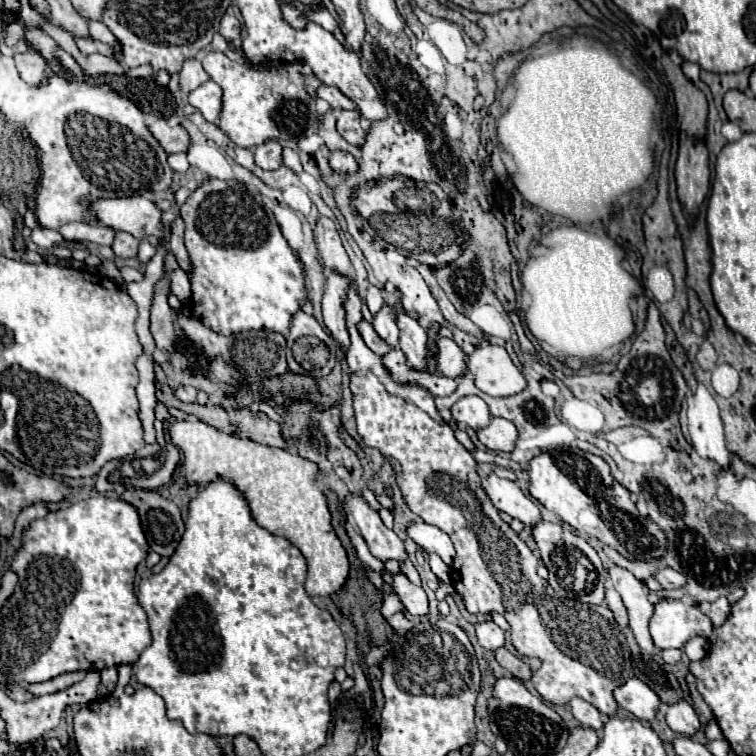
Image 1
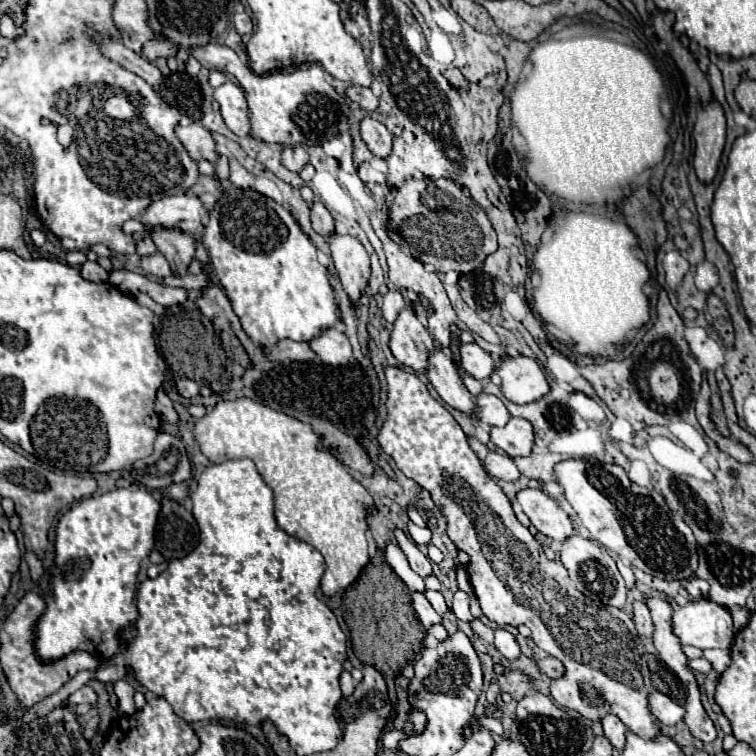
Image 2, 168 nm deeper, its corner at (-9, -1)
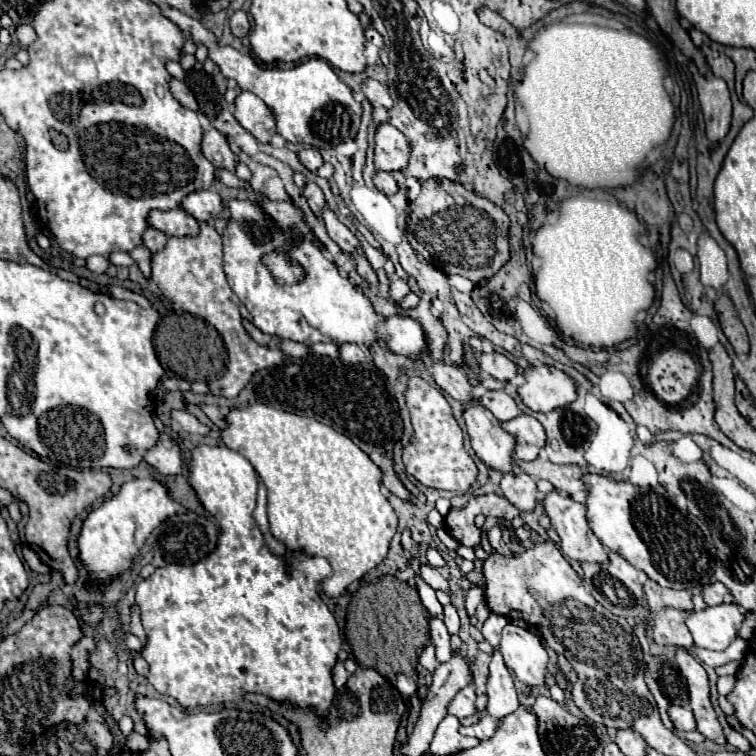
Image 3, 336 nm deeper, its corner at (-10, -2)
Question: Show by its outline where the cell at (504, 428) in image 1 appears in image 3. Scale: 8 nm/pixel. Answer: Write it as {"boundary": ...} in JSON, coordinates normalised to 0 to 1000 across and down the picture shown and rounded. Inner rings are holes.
{"boundary":[[[688,548],[680,556],[664,558],[664,566],[683,582],[680,603],[685,608],[706,608],[722,585],[717,561],[698,548]]]}

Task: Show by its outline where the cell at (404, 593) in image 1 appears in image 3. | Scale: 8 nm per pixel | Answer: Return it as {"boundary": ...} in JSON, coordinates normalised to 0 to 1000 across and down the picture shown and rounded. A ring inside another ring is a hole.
{"boundary":[[[598,799],[587,802],[587,825],[590,825],[590,831],[593,831],[593,836],[595,836],[595,839],[603,839],[603,836],[606,836],[606,831],[608,831],[606,810],[603,810],[603,804],[601,804]]]}

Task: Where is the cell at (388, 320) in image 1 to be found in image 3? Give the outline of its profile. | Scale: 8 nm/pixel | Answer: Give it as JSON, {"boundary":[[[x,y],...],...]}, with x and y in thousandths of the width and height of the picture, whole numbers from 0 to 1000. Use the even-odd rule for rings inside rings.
{"boundary":[[[521,368],[521,370],[519,370],[519,376],[516,376],[516,394],[519,394],[524,402],[529,402],[529,397],[532,397],[540,386],[542,386],[542,381],[540,381],[540,376],[537,376],[534,370],[529,370],[529,368]]]}

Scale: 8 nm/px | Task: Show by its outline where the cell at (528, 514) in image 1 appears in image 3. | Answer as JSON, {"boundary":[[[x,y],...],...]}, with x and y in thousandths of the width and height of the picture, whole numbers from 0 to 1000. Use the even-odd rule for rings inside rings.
{"boundary":[[[735,648],[722,653],[717,667],[733,704],[741,709],[746,735],[762,743],[799,743],[804,738],[794,714],[778,696],[772,667],[765,667]]]}

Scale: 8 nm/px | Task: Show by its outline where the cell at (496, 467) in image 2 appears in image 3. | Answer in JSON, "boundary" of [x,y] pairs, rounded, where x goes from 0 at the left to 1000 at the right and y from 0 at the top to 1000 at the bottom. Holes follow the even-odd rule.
{"boundary":[[[680,622],[680,624],[667,624],[664,635],[661,635],[661,646],[667,651],[667,656],[688,675],[688,677],[698,677],[709,669],[712,664],[712,648],[706,635],[690,624],[690,622]]]}

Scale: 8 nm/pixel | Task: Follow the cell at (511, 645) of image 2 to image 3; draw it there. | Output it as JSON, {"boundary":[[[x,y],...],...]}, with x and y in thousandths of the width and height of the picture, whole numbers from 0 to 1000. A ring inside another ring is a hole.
{"boundary":[[[672,825],[664,833],[661,862],[669,881],[680,886],[683,897],[693,907],[704,910],[709,905],[720,905],[725,865],[712,841],[701,839],[696,831]]]}

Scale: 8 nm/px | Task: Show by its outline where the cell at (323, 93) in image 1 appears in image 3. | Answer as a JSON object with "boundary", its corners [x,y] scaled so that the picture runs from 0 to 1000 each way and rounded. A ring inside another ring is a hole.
{"boundary":[[[481,106],[476,114],[479,124],[489,132],[489,138],[497,140],[508,140],[508,143],[519,143],[519,130],[513,124],[513,116],[508,111],[503,111],[500,106]]]}

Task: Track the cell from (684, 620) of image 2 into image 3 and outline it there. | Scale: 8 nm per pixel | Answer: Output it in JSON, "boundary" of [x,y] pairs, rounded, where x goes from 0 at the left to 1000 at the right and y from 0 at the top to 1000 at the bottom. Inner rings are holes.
{"boundary":[[[950,799],[950,802],[937,802],[929,810],[918,810],[918,807],[910,810],[907,828],[923,857],[955,862],[976,841],[981,820],[984,812],[976,810],[974,802]]]}

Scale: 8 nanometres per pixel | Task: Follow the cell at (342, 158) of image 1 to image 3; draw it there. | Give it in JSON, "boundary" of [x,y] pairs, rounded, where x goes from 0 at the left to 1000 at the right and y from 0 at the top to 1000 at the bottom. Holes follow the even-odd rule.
{"boundary":[[[497,225],[497,230],[495,230],[495,246],[503,254],[508,254],[511,259],[519,259],[526,251],[524,238],[519,235],[519,230],[516,228],[505,228],[505,225]]]}

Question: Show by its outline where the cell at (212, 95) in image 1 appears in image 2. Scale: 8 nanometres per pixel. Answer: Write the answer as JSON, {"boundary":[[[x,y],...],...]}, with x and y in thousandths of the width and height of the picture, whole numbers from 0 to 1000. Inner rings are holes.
{"boundary":[[[298,110],[298,112],[287,115],[284,134],[292,139],[292,152],[300,163],[300,168],[311,179],[316,179],[316,181],[332,179],[332,165],[327,157],[327,131],[316,112]]]}

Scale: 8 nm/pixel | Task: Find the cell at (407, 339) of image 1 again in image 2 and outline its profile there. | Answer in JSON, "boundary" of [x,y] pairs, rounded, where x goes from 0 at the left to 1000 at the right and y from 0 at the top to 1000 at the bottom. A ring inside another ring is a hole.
{"boundary":[[[575,459],[575,464],[567,472],[565,499],[567,499],[570,509],[578,515],[581,525],[594,538],[599,538],[599,541],[620,549],[623,554],[628,552],[631,533],[628,533],[626,522],[618,517],[618,512],[612,509],[602,480],[586,467],[583,459]]]}

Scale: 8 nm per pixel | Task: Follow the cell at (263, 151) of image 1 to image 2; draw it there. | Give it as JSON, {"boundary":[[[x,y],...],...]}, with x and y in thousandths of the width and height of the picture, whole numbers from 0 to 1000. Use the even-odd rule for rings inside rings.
{"boundary":[[[385,192],[374,197],[374,218],[385,226],[398,226],[409,216],[409,202],[398,192]]]}

